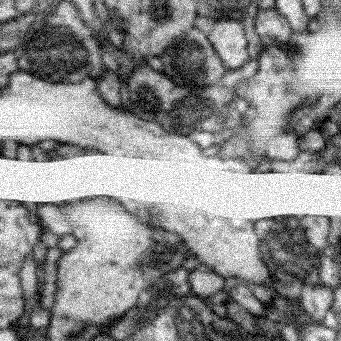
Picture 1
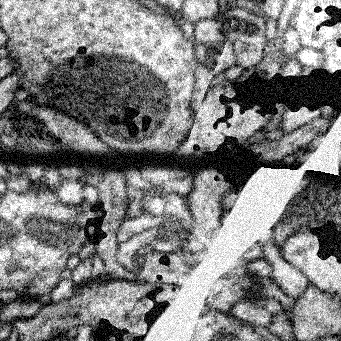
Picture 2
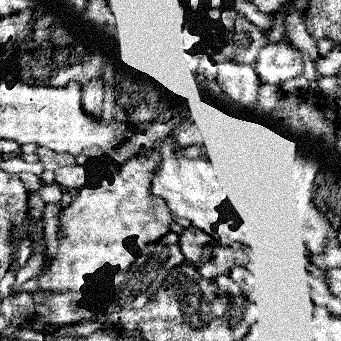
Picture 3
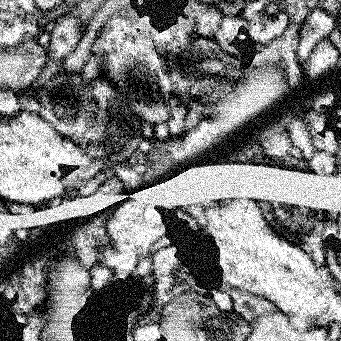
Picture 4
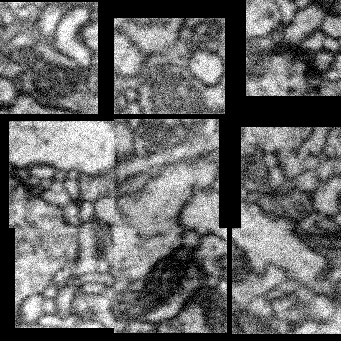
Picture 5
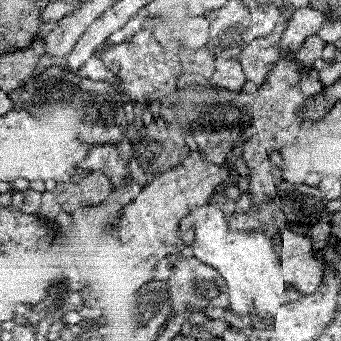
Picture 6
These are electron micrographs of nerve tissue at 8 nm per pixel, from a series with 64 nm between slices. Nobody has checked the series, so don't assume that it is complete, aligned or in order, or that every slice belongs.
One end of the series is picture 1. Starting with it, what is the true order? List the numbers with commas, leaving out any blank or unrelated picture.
1, 3, 5, 6, 4, 2

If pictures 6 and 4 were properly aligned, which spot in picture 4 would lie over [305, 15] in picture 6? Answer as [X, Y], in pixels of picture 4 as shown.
[316, 14]

